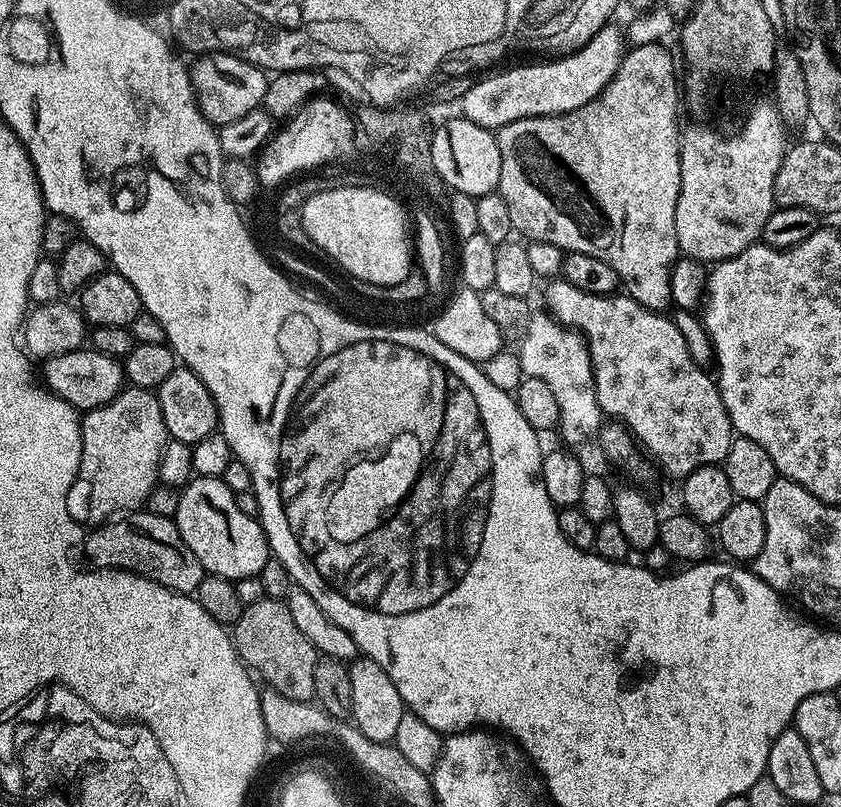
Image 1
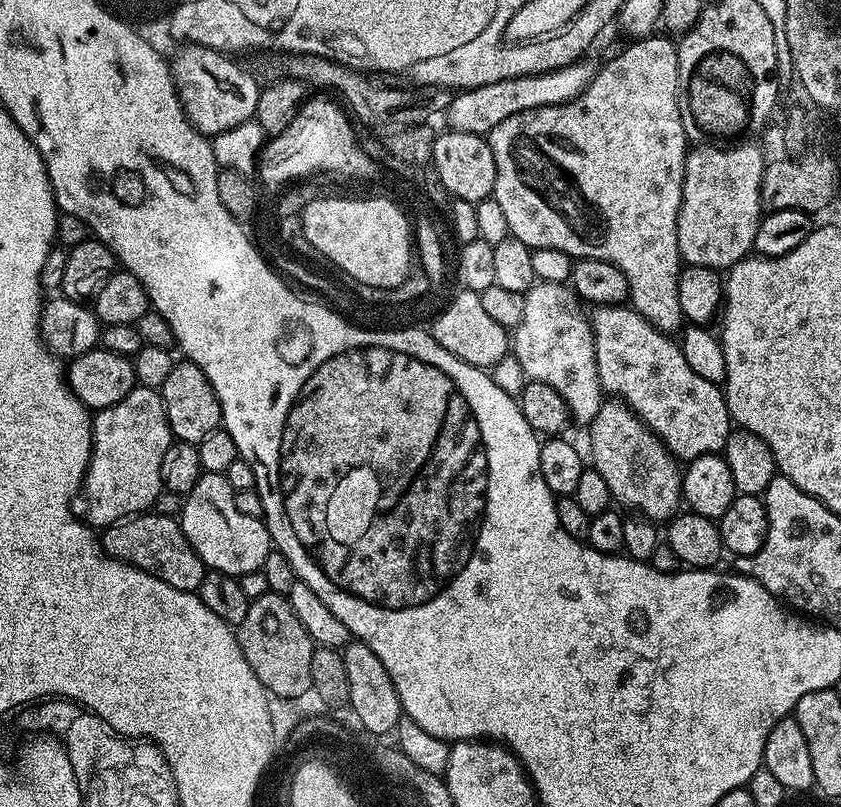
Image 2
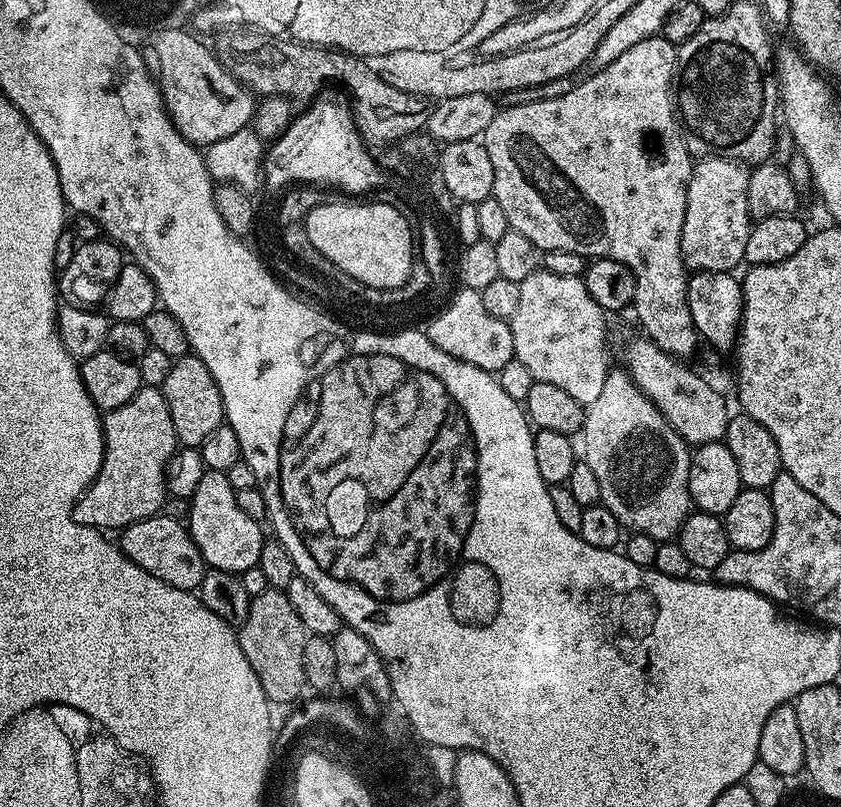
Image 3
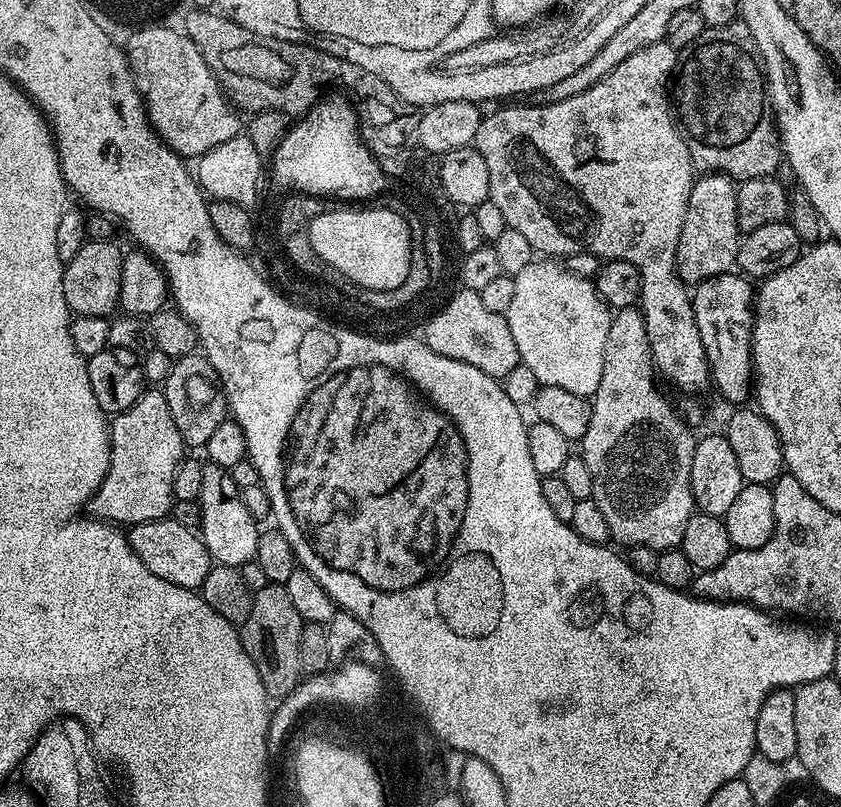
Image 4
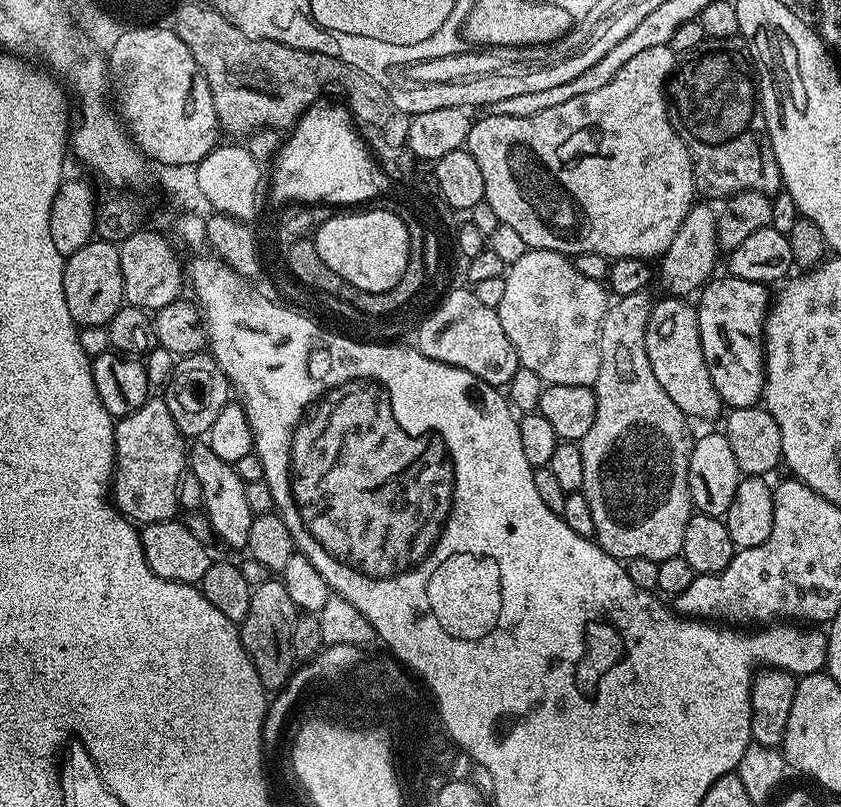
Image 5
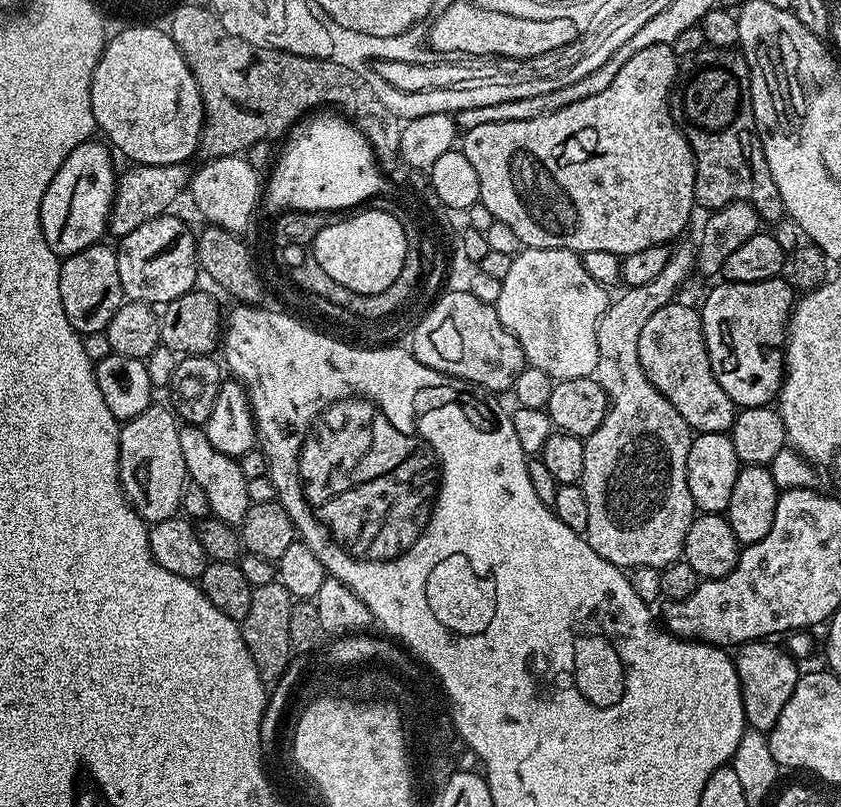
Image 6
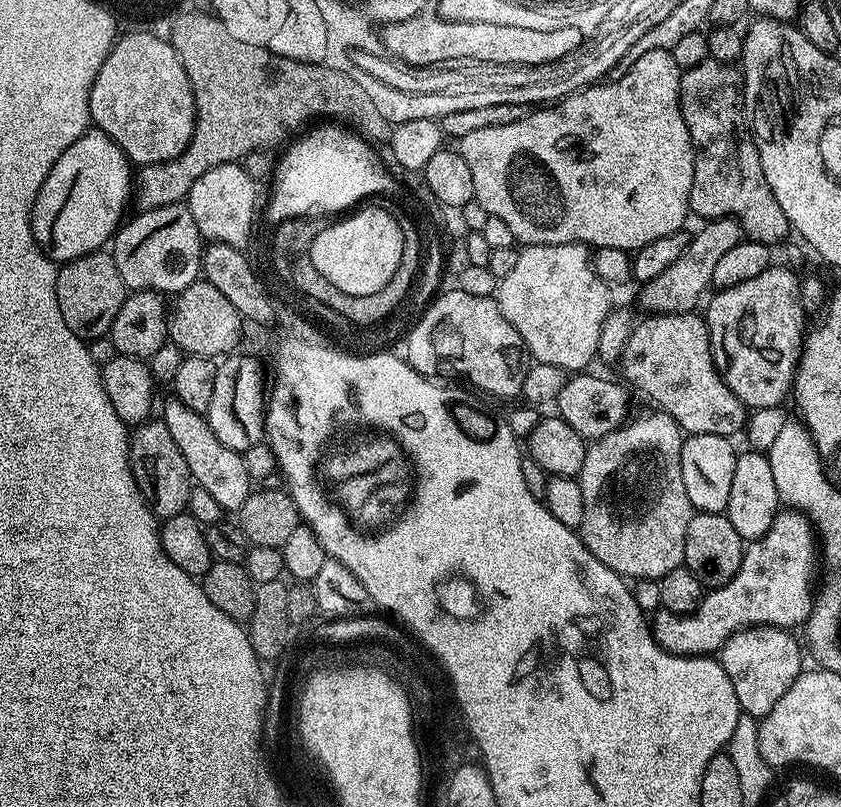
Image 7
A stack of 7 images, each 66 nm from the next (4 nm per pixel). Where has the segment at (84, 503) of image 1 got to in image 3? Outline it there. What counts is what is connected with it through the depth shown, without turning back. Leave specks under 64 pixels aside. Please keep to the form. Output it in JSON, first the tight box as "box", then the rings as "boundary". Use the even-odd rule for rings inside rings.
{"box":[72,386,178,530],"boundary":[[[142,386],[126,406],[118,406],[114,410],[104,412],[104,457],[102,466],[94,478],[94,482],[84,489],[79,500],[72,506],[72,519],[87,528],[99,530],[123,530],[134,522],[157,515],[164,507],[166,489],[164,487],[164,471],[170,458],[178,450],[178,441],[174,434],[174,418],[170,418],[170,406],[166,406],[166,398],[159,387]]]}

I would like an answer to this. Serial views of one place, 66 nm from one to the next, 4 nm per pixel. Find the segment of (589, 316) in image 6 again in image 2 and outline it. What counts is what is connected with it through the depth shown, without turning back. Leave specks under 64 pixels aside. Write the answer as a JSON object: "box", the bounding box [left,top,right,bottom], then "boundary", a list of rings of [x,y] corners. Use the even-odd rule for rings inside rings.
{"box":[511,282,602,426],"boundary":[[[537,282],[524,293],[526,310],[522,314],[522,322],[514,330],[511,351],[522,362],[522,370],[528,380],[546,382],[546,386],[554,386],[568,407],[571,419],[583,426],[591,425],[598,414],[602,403],[602,389],[598,378],[598,362],[594,350],[594,334],[591,319],[586,315],[581,301],[568,284],[546,284]]]}

